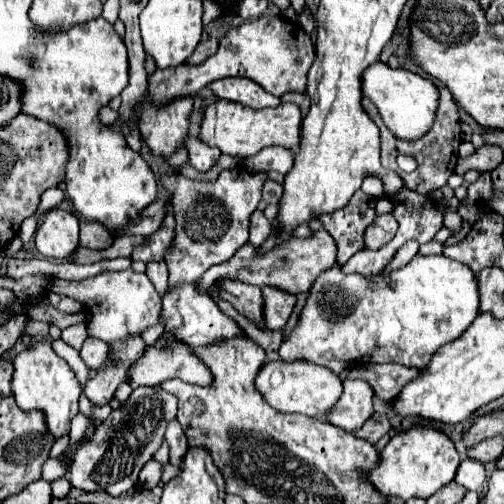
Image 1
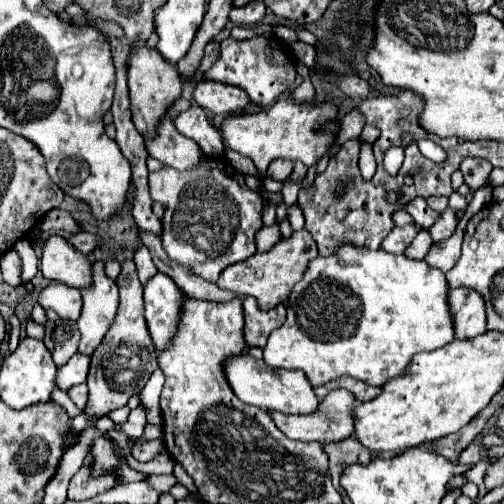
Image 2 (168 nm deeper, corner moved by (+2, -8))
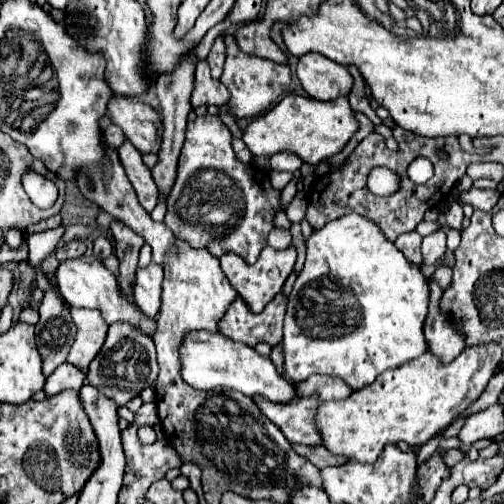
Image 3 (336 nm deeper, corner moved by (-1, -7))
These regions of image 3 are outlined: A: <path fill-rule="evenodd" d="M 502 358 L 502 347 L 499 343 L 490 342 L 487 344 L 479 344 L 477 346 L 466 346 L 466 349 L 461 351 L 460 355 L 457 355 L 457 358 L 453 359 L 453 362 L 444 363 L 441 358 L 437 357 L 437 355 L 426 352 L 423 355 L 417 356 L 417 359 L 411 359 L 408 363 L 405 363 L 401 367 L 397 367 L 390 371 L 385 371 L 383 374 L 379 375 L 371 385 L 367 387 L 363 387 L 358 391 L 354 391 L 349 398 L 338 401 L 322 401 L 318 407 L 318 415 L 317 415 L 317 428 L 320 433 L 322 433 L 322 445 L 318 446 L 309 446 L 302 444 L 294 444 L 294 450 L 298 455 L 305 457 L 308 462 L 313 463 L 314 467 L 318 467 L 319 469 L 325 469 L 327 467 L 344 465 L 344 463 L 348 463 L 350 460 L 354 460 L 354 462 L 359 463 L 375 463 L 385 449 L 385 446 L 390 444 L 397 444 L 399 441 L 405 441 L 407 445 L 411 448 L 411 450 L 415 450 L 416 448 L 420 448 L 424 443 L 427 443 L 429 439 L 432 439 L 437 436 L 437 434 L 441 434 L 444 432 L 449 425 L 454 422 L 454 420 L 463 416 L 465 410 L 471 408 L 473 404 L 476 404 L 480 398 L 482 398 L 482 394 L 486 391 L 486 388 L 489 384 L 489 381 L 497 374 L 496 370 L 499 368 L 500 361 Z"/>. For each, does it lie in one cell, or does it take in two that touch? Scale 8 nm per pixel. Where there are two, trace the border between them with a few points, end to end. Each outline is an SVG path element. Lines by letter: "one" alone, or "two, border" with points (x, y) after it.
A: two, border (321, 445), (335, 454), (341, 454), (350, 459)

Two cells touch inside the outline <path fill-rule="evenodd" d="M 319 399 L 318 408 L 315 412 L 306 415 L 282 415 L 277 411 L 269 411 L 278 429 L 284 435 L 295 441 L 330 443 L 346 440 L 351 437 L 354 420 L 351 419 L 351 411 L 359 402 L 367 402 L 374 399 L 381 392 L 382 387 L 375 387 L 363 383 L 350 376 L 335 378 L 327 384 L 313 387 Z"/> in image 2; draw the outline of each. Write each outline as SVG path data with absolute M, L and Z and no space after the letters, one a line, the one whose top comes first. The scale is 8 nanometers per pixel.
M345 375L335 378L335 380L327 382L327 384L313 387L318 399L323 399L328 392L334 389L343 389L343 391L350 392L351 396L354 396L354 399L359 403L374 399L381 392L382 387L371 386Z
M334 389L319 399L318 408L315 412L306 415L282 415L277 411L269 411L278 429L284 435L295 441L330 443L346 440L351 437L354 427L354 420L351 419L351 411L355 408L357 400L348 391L343 389Z

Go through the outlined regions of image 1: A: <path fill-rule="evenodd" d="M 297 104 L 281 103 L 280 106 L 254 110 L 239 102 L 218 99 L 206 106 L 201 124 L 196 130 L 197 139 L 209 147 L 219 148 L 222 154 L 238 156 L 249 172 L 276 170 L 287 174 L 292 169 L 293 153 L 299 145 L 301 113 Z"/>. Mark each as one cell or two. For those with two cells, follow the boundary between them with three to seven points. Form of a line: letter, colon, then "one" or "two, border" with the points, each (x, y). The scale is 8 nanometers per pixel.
A: two, border (293, 152), (280, 145), (268, 145), (254, 155), (242, 160)

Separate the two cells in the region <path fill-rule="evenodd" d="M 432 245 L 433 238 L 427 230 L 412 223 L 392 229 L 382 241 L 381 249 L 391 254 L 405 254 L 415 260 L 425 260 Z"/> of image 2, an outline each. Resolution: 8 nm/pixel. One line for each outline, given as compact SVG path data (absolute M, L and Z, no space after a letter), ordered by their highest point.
M418 224L395 227L382 241L381 249L391 254L404 254L407 246L412 243L420 231Z
M420 229L417 236L415 236L412 243L409 244L404 252L405 256L408 258L413 258L415 260L425 260L425 256L428 255L428 251L432 248L433 238L427 230Z

